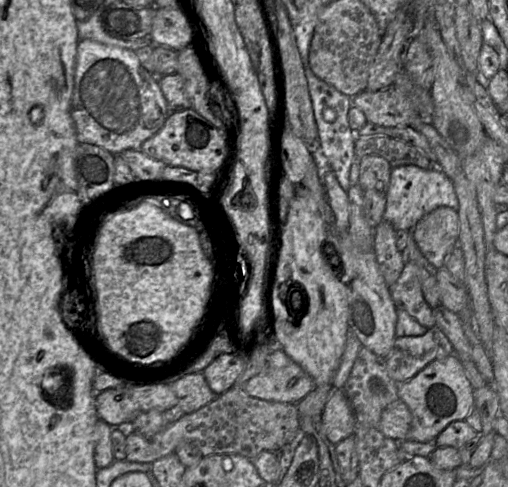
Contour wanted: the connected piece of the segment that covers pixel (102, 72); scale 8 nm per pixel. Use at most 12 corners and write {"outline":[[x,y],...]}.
{"outline":[[79,41],[78,143],[138,150],[169,108],[135,51]]}

